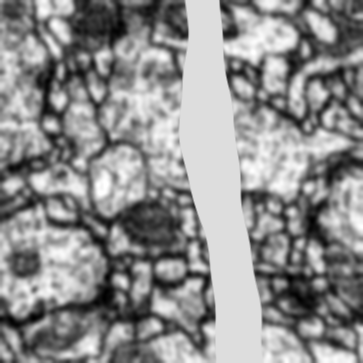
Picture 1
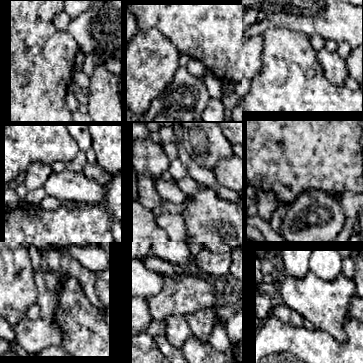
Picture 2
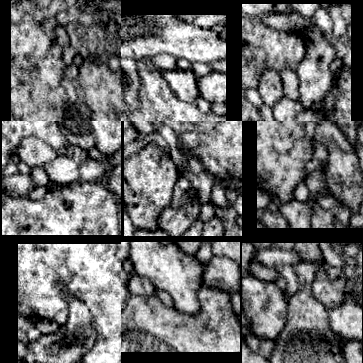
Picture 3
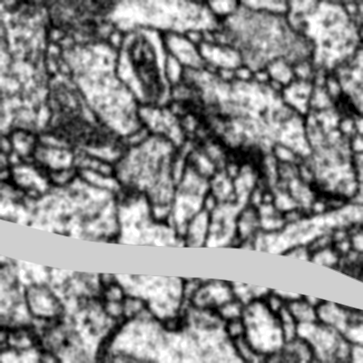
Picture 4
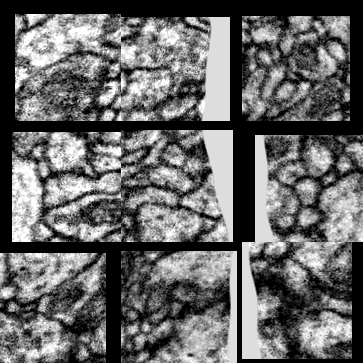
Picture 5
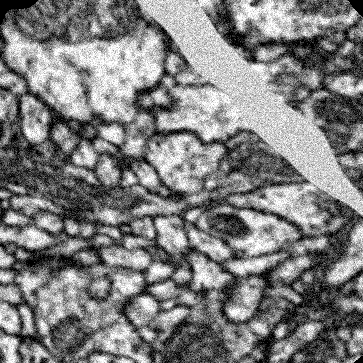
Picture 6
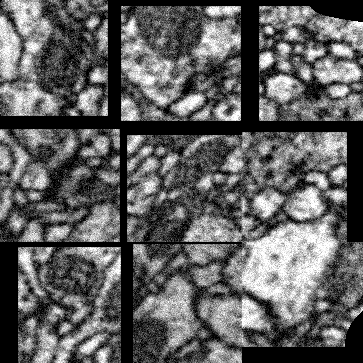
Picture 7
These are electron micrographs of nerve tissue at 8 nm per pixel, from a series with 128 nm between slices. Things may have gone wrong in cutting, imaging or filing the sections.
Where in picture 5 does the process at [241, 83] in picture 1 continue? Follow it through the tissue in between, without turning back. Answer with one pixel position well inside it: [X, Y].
[69, 185]

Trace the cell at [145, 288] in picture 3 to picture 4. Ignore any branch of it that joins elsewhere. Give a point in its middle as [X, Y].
[131, 307]

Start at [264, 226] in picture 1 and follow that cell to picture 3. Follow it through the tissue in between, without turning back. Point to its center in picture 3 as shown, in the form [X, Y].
[275, 222]

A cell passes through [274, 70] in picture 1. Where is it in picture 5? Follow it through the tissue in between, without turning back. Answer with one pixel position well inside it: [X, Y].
[66, 150]

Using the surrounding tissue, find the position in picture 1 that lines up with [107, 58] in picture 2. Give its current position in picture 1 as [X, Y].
[79, 58]

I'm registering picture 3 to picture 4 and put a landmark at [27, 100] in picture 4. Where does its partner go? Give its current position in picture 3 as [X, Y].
[34, 110]

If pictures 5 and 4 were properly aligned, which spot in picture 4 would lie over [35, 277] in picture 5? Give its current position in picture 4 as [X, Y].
[81, 59]

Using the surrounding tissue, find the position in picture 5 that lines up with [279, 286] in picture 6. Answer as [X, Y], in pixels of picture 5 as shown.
[40, 194]

